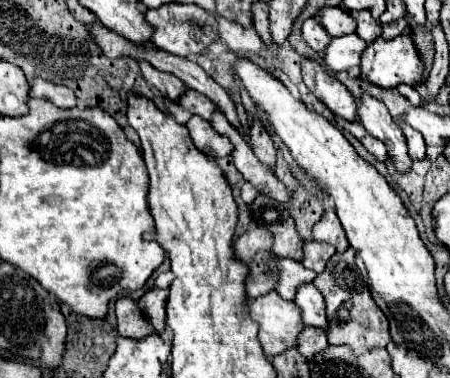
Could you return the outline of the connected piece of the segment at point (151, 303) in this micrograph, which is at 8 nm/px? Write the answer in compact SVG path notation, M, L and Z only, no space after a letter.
M151 288L147 294L143 294L143 298L139 300L141 310L147 314L149 322L153 324L153 328L161 334L165 328L165 300L169 296L169 290L165 288Z

